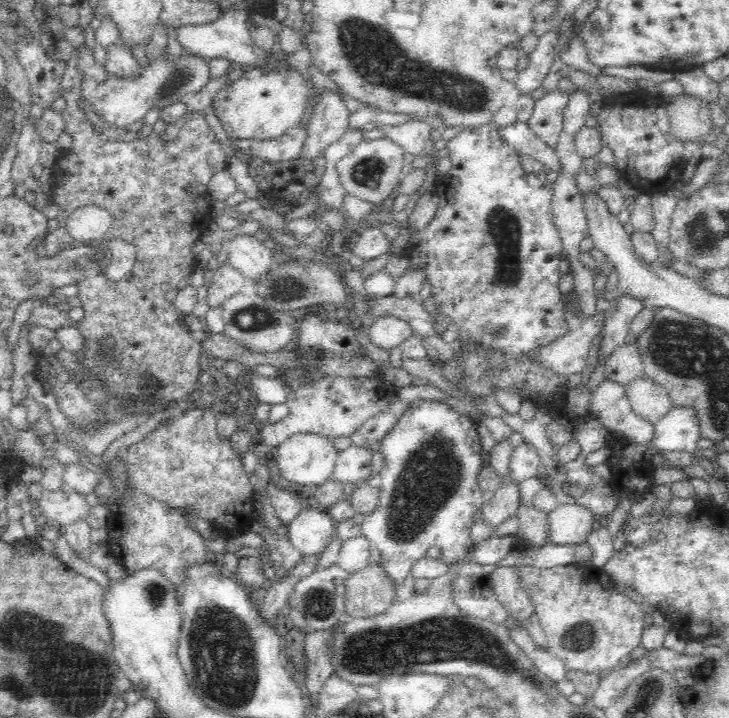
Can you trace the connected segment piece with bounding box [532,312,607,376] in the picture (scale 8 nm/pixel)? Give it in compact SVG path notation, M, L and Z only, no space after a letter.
M598 312L594 319L572 320L571 332L554 345L541 349L534 359L542 361L546 367L552 367L560 374L578 374L586 368L589 349L596 336L601 334L605 325L606 313Z

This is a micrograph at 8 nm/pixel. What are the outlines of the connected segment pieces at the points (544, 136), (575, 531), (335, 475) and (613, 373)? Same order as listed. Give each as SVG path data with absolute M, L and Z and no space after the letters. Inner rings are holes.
M557 89L535 100L533 113L527 123L533 134L550 148L558 144L568 101L569 96Z
M559 504L547 512L547 542L576 545L587 540L587 534L597 525L596 515L579 504Z
M351 444L337 454L330 478L341 484L358 483L371 475L373 452L368 446Z
M624 344L618 346L614 352L605 359L605 377L615 380L625 386L629 380L641 377L643 364L636 344Z

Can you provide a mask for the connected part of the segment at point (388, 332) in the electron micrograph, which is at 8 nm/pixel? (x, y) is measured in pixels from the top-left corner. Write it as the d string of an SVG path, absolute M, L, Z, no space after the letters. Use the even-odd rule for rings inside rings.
M389 315L374 320L369 330L368 338L372 344L386 350L398 348L414 335L406 320L396 319Z

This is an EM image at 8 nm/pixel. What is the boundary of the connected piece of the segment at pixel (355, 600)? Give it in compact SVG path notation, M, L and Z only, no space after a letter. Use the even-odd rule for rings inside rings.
M378 563L349 573L345 582L347 618L368 618L385 611L396 600L393 584Z

